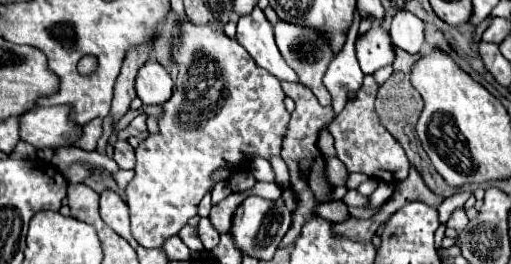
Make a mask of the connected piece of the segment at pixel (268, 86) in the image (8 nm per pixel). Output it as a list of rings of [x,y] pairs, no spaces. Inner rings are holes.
[[[183,16],[183,18],[179,18],[179,28],[175,28],[173,30],[173,42],[171,42],[171,56],[173,56],[173,62],[175,62],[175,66],[177,66],[177,76],[175,76],[175,92],[173,92],[173,96],[171,96],[171,100],[167,100],[167,104],[163,104],[163,116],[159,118],[159,132],[155,132],[155,134],[149,134],[145,140],[141,140],[141,144],[137,146],[137,166],[135,166],[135,178],[127,184],[127,204],[129,204],[129,212],[131,212],[131,232],[133,232],[133,236],[135,236],[135,240],[141,244],[141,246],[145,246],[145,248],[161,248],[163,246],[163,242],[167,240],[167,238],[171,238],[171,236],[175,236],[185,224],[187,224],[187,220],[189,218],[193,218],[195,214],[197,214],[197,206],[199,206],[199,202],[201,202],[201,198],[207,194],[207,192],[211,192],[211,188],[213,188],[213,174],[219,170],[219,168],[225,168],[225,170],[229,170],[229,174],[233,176],[235,172],[241,172],[241,170],[245,170],[247,166],[243,166],[243,164],[247,164],[247,162],[251,162],[255,156],[261,156],[261,158],[265,158],[265,160],[269,160],[269,158],[273,158],[273,156],[279,156],[281,154],[281,146],[283,146],[283,136],[287,134],[287,124],[289,124],[289,114],[287,114],[287,110],[285,110],[285,104],[283,104],[283,98],[285,98],[285,92],[281,90],[281,84],[279,84],[279,80],[275,80],[275,76],[271,76],[267,70],[263,70],[263,68],[259,68],[257,64],[255,64],[255,60],[251,60],[251,56],[249,56],[249,52],[237,42],[237,40],[233,40],[233,38],[229,38],[223,30],[213,30],[213,28],[207,28],[207,26],[193,26],[191,24],[191,20],[187,18],[187,16]],[[275,80],[275,82],[273,82]],[[217,82],[221,82],[221,84],[217,84]],[[215,86],[221,86],[221,90],[219,90],[219,98],[215,96],[209,96],[207,92],[209,92],[209,88],[213,90]],[[209,96],[209,100],[207,102],[203,102],[205,98]],[[193,100],[199,100],[199,102],[203,102],[203,106],[201,106],[201,110],[197,110],[197,106],[195,106],[195,110],[193,112],[183,112],[183,102],[193,102]]]

